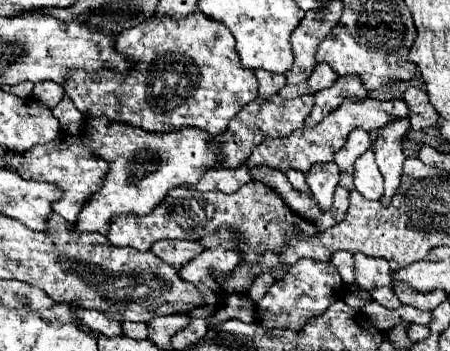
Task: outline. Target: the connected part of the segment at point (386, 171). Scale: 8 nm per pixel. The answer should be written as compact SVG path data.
M398 118L386 126L380 126L376 130L376 142L374 142L374 152L376 152L376 164L384 176L384 196L382 202L390 202L392 196L396 194L400 186L400 176L402 176L402 164L406 160L402 152L402 144L406 138L406 132L410 130L410 120L408 118Z

